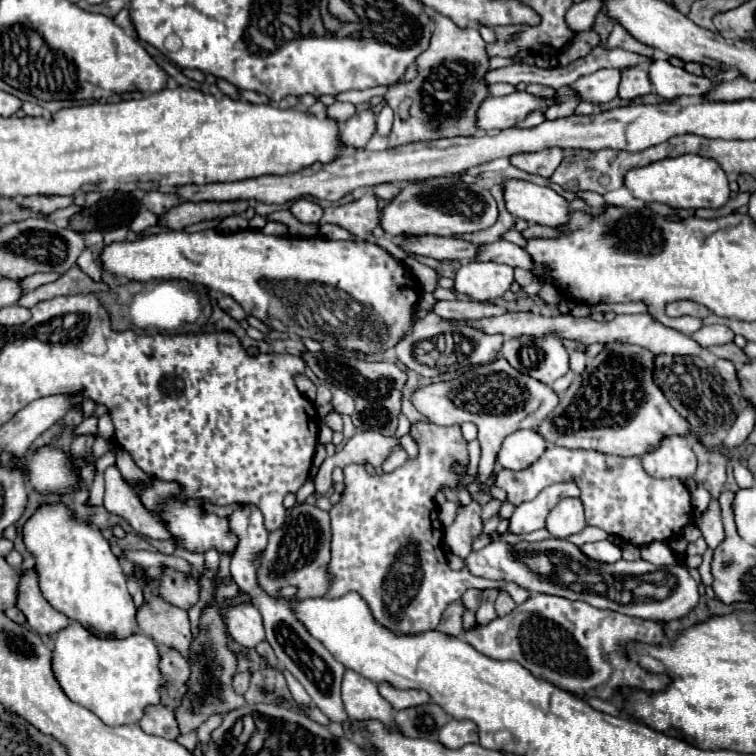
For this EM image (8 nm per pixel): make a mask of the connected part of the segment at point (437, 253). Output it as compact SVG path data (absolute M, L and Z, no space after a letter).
M424 235L420 239L400 237L410 253L442 259L442 261L472 261L478 255L478 245L460 237L436 237Z

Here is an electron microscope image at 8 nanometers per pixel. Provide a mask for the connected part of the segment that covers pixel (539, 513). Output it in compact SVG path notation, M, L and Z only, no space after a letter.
M576 481L554 483L554 485L546 487L546 489L542 489L536 499L518 505L514 515L510 517L510 533L524 535L524 533L532 533L536 529L542 529L550 509L560 499L578 497L578 495L580 495L580 487L576 485Z

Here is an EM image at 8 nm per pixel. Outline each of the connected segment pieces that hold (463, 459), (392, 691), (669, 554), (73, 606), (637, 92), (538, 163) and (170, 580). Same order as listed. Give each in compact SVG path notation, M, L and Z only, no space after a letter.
M416 421L410 425L410 437L418 445L418 455L414 459L406 459L406 463L392 473L370 475L364 465L346 465L344 467L344 491L340 501L330 509L332 519L332 563L330 571L334 575L332 591L326 597L346 595L350 589L358 591L362 599L368 603L372 615L384 627L392 627L392 631L400 633L416 633L436 629L440 623L440 615L444 607L464 595L466 589L496 589L508 593L516 603L524 603L530 595L516 583L492 581L484 577L472 575L466 567L462 571L450 569L444 547L442 547L442 525L438 521L438 505L434 495L442 489L456 489L460 485L460 477L454 471L456 465L468 467L468 443L462 437L460 425L442 427L432 421Z
M380 683L378 691L384 699L388 699L388 703L392 703L392 707L396 711L416 707L416 705L424 705L430 701L430 695L426 691L420 691L420 689L396 689L388 683Z
M662 541L648 543L640 551L642 551L642 559L646 559L646 561L650 561L654 565L676 565L676 563L686 565L684 557L678 559L678 555L670 549L670 545L668 543L662 543Z
M60 503L42 505L24 525L24 543L36 559L40 591L56 611L64 613L72 621L78 621L80 625L84 625L88 631L96 633L98 637L126 639L138 631L136 605L132 601L132 595L128 593L126 575L120 567L118 557L112 553L108 539L100 533L98 527L90 527L86 523L76 521L72 511L66 505L60 505Z
M642 65L622 69L622 81L620 81L620 91L618 91L622 99L636 99L650 91L652 91L652 83L648 79L648 71Z
M558 147L544 149L538 153L518 153L518 155L510 157L512 165L516 165L518 169L522 169L526 173L540 175L540 177L550 177L562 159L564 159L564 153Z
M162 569L164 579L160 581L160 595L170 605L188 609L198 601L198 579L174 569Z

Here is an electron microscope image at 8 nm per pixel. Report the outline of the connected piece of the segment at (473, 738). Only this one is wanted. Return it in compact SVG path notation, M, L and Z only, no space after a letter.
M450 719L442 729L440 729L440 739L438 739L444 747L448 749L460 749L468 743L476 743L478 735L476 735L476 725L472 721L458 721L458 719Z

